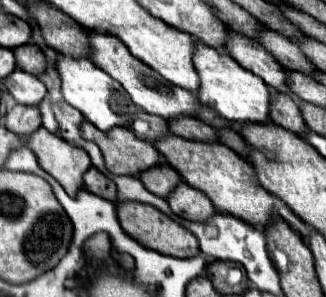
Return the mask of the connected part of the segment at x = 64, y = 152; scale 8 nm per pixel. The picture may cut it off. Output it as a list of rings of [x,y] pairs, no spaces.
[[[39,127],[39,131],[29,135],[25,145],[35,151],[39,165],[55,177],[71,197],[75,197],[75,193],[83,187],[83,173],[91,167],[87,151],[67,143],[63,137],[47,131],[45,127]]]

